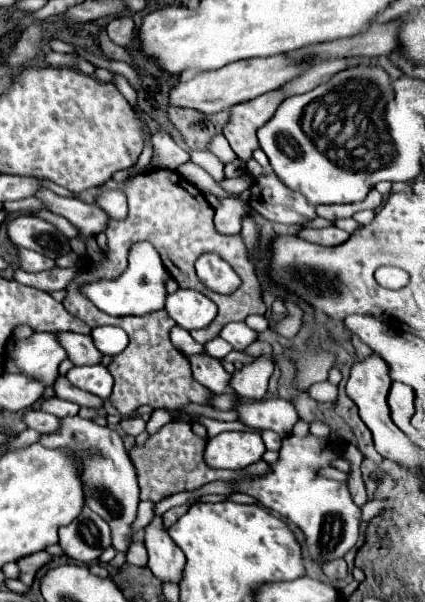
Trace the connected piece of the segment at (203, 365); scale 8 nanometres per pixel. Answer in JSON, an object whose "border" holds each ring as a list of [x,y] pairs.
{"border":[[[193,354],[189,356],[189,364],[193,370],[193,378],[197,382],[201,382],[205,388],[213,390],[215,394],[221,392],[229,392],[233,394],[233,390],[229,388],[229,374],[225,372],[223,364],[207,354]]]}

